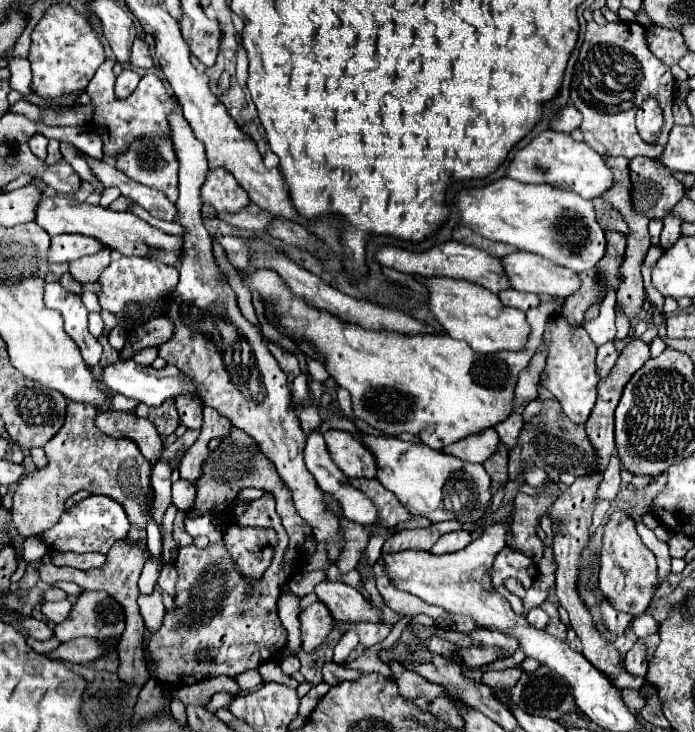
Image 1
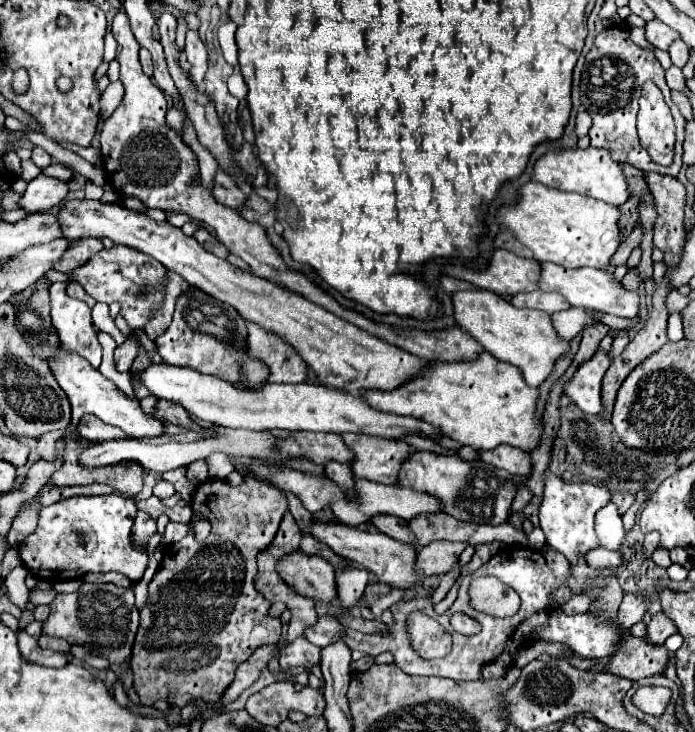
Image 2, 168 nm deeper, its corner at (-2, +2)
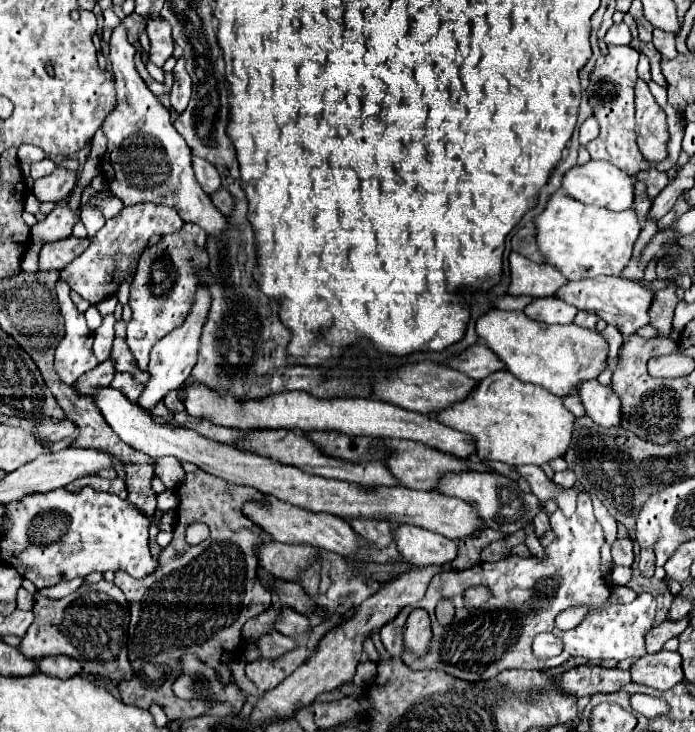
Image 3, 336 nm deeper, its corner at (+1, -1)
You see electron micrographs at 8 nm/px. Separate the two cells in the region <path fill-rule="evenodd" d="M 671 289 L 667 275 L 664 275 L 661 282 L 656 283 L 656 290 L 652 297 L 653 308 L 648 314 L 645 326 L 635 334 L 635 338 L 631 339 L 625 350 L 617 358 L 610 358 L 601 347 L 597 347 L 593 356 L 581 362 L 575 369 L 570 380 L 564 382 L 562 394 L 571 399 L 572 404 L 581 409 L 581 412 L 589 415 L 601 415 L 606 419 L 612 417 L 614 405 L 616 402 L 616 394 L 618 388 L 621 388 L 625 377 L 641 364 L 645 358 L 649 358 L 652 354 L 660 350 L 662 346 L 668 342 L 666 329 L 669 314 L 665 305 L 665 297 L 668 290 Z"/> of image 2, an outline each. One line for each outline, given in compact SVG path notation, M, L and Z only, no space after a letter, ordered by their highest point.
M664 275L661 282L656 283L656 290L652 297L653 308L648 314L648 319L645 322L645 326L635 334L635 338L631 339L629 344L627 344L625 350L617 358L612 359L609 369L603 375L602 387L601 387L601 402L602 402L602 412L600 412L601 417L610 419L612 417L614 405L616 402L616 394L618 388L621 388L625 377L636 368L638 364L641 364L645 358L649 358L652 354L660 350L662 346L668 342L666 329L668 324L669 314L665 305L665 297L667 297L668 290L671 289L667 275Z
M597 347L593 356L581 362L570 380L564 382L562 394L571 399L572 404L589 415L602 412L601 387L603 375L609 369L610 358L601 347Z

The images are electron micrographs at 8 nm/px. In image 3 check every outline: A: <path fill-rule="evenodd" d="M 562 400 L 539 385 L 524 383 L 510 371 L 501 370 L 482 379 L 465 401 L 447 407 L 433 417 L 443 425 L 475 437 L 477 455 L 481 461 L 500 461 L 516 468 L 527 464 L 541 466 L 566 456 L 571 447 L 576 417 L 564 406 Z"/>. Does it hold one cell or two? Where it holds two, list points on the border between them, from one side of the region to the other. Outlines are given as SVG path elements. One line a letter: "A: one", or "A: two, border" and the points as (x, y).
A: one

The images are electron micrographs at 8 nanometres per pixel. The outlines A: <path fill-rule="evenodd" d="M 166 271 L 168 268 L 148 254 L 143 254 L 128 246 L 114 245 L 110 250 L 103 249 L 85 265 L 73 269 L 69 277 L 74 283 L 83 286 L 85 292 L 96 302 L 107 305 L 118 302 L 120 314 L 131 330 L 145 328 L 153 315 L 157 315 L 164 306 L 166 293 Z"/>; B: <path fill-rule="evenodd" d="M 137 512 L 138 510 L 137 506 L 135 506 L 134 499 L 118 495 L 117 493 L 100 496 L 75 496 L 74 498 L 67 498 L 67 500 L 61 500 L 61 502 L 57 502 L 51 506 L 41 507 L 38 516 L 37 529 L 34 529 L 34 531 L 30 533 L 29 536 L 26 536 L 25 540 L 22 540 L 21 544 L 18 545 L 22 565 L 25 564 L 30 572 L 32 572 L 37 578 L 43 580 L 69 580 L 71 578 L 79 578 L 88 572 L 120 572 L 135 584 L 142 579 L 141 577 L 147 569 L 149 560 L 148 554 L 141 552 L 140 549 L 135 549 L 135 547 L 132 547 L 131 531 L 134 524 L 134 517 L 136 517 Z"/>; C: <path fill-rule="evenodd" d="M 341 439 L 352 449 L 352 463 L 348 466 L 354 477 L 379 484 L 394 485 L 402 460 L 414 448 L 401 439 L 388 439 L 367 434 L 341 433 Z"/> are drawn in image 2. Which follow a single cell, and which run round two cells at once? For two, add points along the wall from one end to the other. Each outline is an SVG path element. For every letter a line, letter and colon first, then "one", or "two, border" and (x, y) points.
A: one
B: one
C: one

